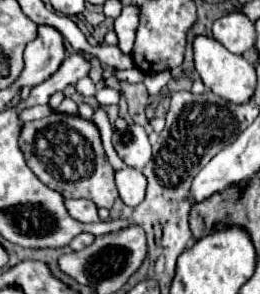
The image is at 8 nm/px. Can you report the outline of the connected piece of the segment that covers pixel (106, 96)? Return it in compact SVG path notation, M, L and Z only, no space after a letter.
M109 87L99 89L97 95L95 95L95 99L97 99L97 103L101 107L105 107L105 105L117 105L119 103L119 97L121 97L121 93L115 91L115 89L109 89Z

